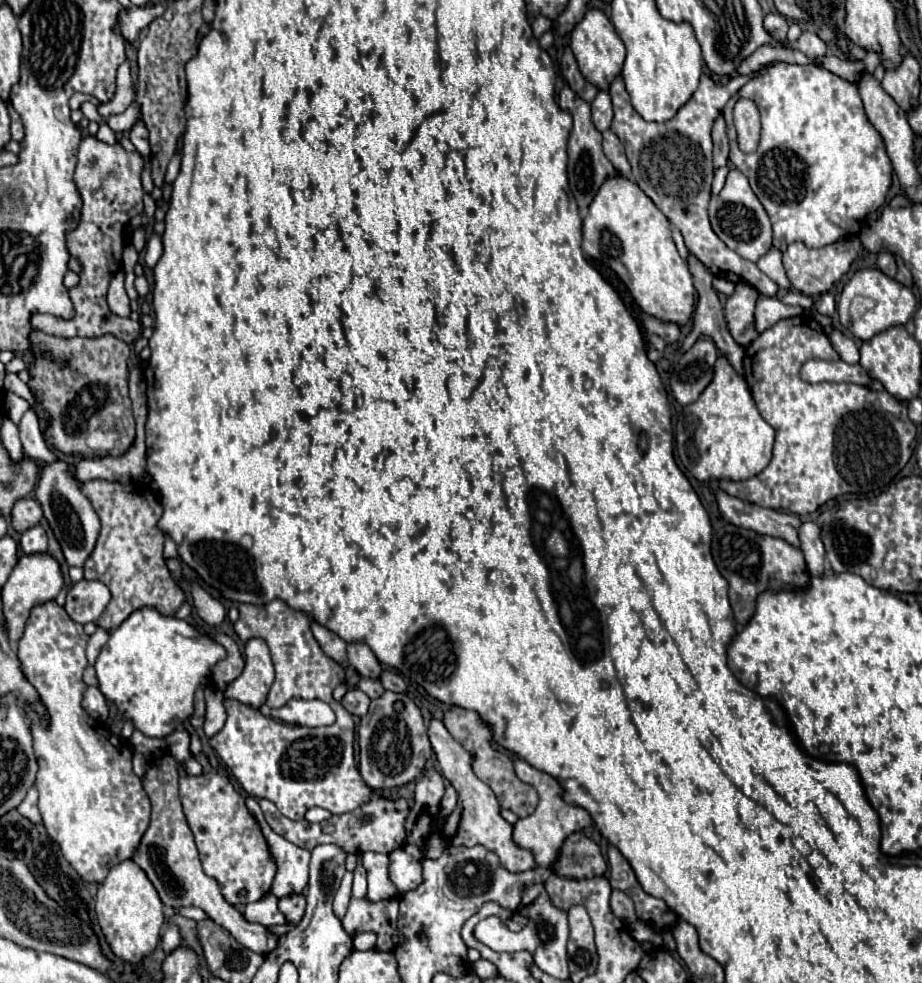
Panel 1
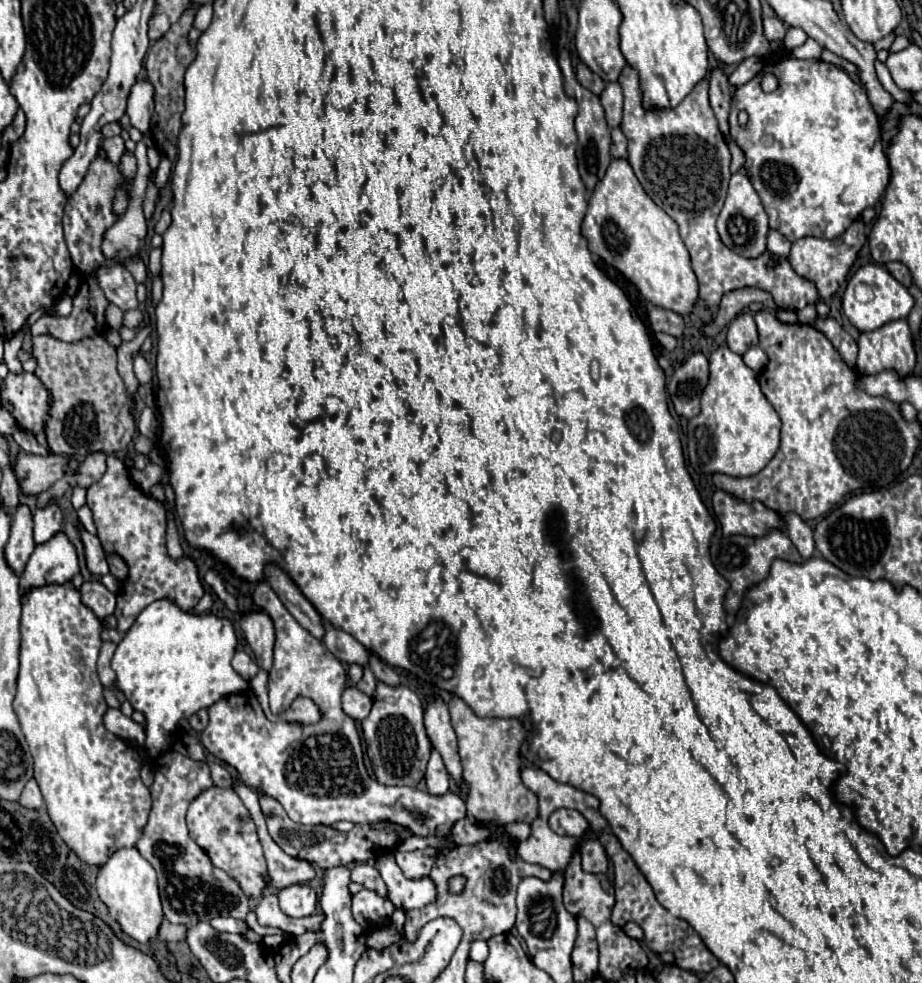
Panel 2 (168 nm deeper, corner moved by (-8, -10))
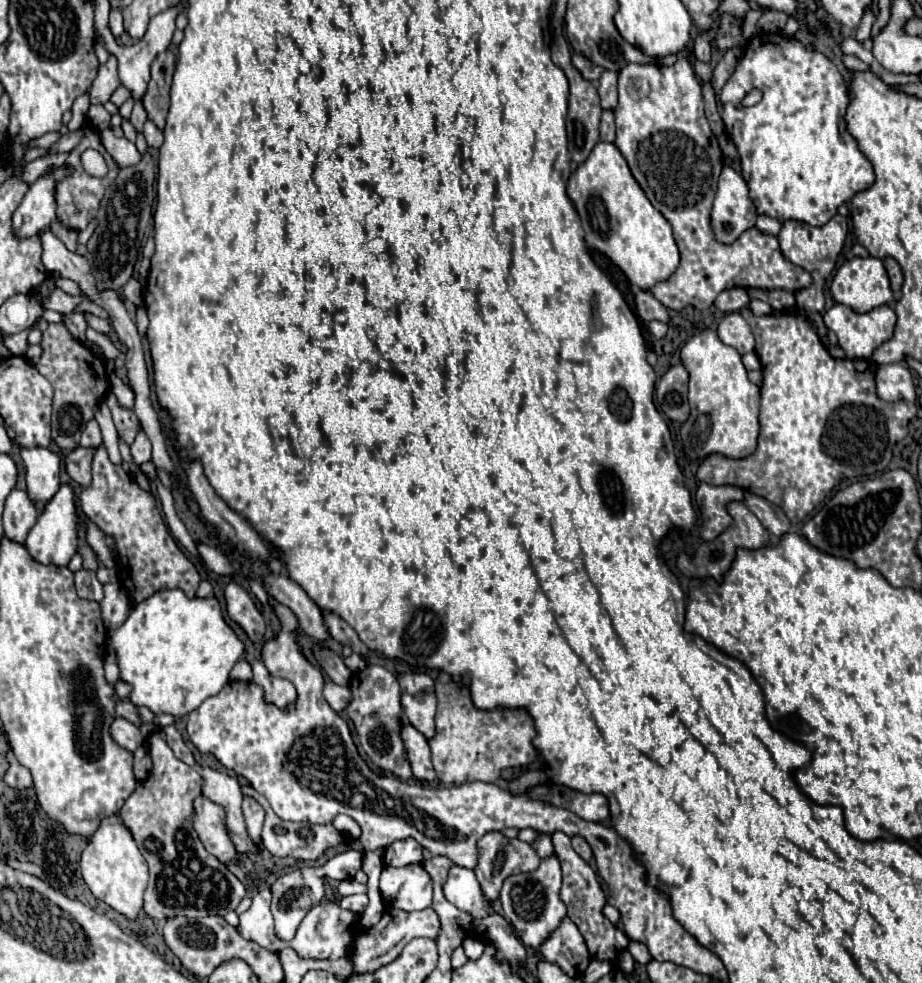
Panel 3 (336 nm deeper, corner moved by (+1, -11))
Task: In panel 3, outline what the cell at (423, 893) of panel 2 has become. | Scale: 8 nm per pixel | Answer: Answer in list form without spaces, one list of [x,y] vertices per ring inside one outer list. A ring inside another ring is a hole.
[[[420,864],[404,868],[384,866],[380,876],[380,892],[384,904],[406,912],[424,910],[432,904],[432,880]]]

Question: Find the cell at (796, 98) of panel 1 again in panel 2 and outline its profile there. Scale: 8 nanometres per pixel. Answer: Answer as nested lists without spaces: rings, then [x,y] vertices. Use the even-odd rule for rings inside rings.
[[[793,57],[765,61],[763,69],[751,81],[737,87],[731,101],[729,125],[733,141],[745,151],[745,171],[769,215],[769,227],[783,233],[789,241],[801,239],[803,235],[823,235],[823,239],[839,237],[859,213],[865,207],[873,207],[887,189],[891,171],[881,143],[877,113],[865,89],[833,63]],[[765,73],[773,73],[779,81],[773,93],[763,93],[761,89]],[[741,109],[749,113],[745,127],[737,123]]]

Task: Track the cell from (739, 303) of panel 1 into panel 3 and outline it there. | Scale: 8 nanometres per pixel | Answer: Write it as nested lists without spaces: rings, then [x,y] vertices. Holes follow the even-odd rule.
[[[732,312],[722,318],[722,322],[718,324],[718,338],[724,344],[736,348],[738,354],[746,354],[754,350],[752,330],[740,312]]]

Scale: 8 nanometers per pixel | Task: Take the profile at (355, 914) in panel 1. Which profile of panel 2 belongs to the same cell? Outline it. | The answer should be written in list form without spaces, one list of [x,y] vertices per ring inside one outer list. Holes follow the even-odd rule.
[[[363,889],[353,895],[353,919],[363,927],[365,933],[385,927],[393,915],[393,909],[393,903],[379,897],[375,891]]]

